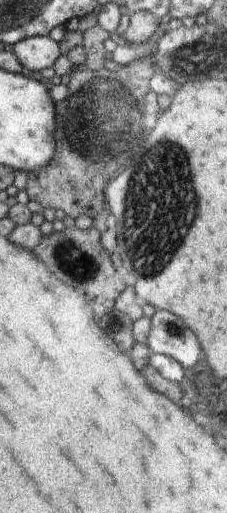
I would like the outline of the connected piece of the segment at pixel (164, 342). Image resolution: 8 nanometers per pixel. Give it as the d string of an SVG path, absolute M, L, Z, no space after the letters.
M156 309L150 321L151 330L147 339L150 350L174 358L191 374L191 368L201 356L201 346L195 334L179 316L165 310Z

